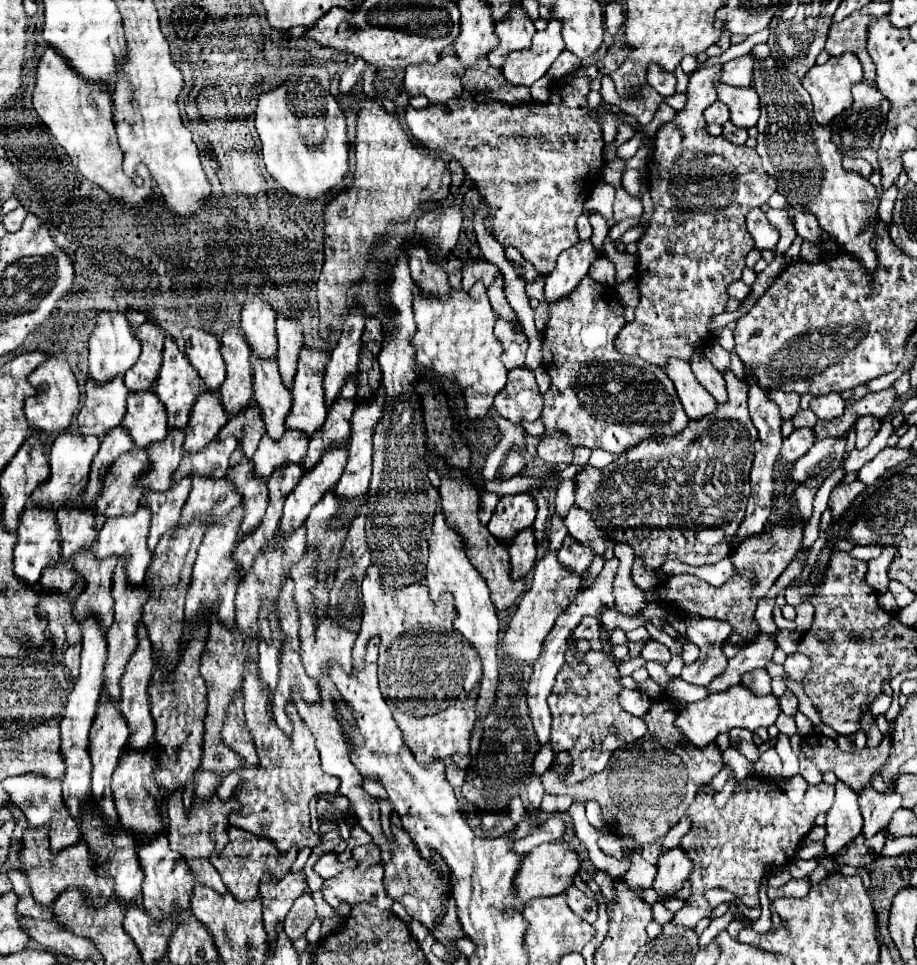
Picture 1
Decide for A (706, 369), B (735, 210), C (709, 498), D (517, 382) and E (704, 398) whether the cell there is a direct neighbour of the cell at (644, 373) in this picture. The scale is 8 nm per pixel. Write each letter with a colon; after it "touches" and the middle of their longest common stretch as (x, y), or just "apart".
A: apart
B: touches (629, 355)
C: touches (656, 436)
D: touches (543, 406)
E: touches (676, 394)

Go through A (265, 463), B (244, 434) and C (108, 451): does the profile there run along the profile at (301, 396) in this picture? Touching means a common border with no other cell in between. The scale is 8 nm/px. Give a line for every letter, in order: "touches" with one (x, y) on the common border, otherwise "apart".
A: touches (298, 430)
B: apart
C: apart

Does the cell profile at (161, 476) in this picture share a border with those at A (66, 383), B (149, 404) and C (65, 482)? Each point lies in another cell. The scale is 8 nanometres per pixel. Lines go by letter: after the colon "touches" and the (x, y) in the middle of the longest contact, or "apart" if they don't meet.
A: apart
B: touches (159, 440)
C: apart

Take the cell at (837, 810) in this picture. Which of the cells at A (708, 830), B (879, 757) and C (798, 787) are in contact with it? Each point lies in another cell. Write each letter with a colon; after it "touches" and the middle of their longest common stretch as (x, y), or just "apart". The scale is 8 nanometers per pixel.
A: touches (833, 798)
B: touches (849, 785)
C: apart

